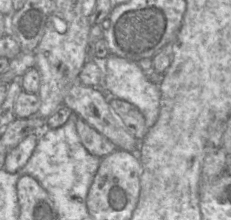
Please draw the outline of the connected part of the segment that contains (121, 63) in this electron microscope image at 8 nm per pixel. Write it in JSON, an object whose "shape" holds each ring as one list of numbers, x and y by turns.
{"shape":[[109,54,103,65,102,89,110,98,127,101,141,112,147,129,159,117,160,90,144,74,136,62]]}

